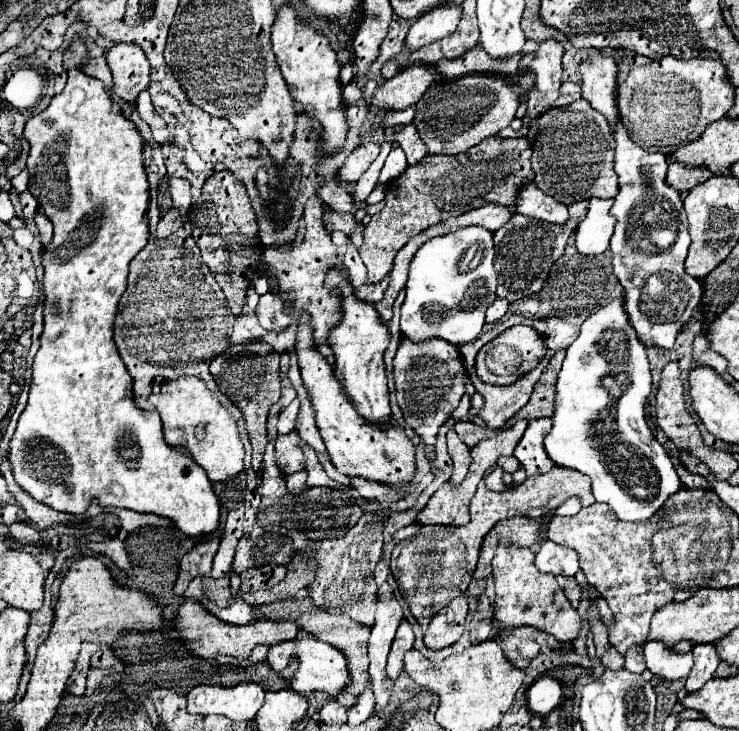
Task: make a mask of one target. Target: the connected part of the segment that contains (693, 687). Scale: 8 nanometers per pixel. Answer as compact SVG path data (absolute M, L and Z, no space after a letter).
M695 645L693 647L693 659L695 659L695 665L693 665L693 669L685 681L687 693L701 689L713 677L713 673L717 671L717 665L721 661L715 653L715 645Z

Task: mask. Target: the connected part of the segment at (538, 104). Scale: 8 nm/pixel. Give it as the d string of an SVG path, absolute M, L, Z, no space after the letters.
M547 39L539 43L537 51L525 53L519 61L519 71L533 71L535 73L535 87L527 95L527 115L525 123L529 123L533 117L541 115L545 109L551 107L551 103L559 97L559 85L561 85L561 57L563 57L563 45L557 39Z

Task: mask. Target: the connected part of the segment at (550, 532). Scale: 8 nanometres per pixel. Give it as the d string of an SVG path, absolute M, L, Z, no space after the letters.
M603 503L581 507L573 517L553 517L547 529L547 539L579 553L579 563L589 585L593 585L611 607L615 623L609 627L609 643L615 645L621 655L629 647L647 641L651 615L655 609L671 603L675 593L675 585L667 585L667 581L655 573L655 565L651 565L651 529L655 529L655 517L645 523L625 523Z

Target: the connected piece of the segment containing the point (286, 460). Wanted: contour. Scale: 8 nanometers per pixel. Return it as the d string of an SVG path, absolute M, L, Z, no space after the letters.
M291 431L289 435L279 435L275 441L275 461L283 475L293 475L301 471L305 465L305 457L297 443L299 443L297 431Z

